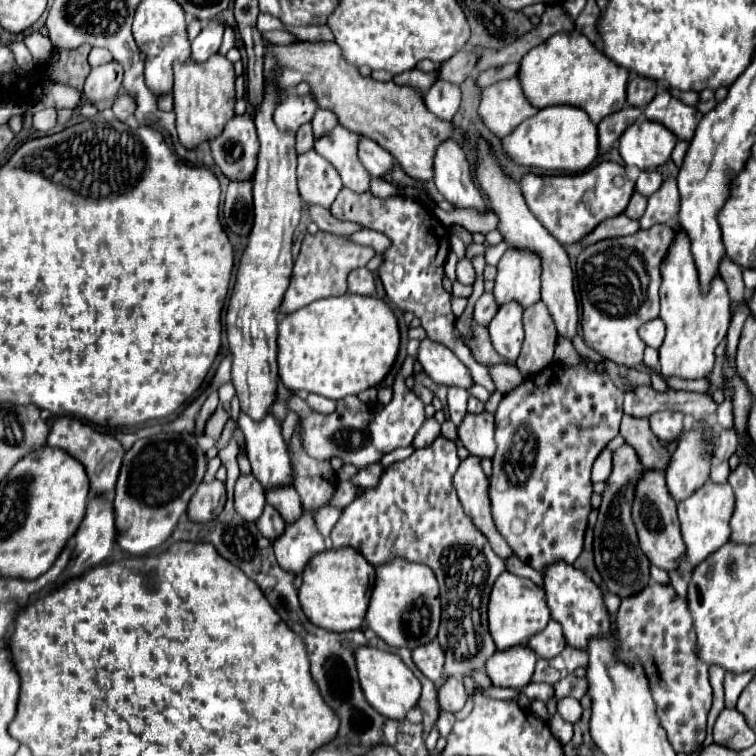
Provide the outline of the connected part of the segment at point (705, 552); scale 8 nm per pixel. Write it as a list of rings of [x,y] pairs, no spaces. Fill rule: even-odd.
[[[708,480],[690,498],[678,504],[682,536],[686,542],[686,556],[680,560],[680,574],[688,576],[696,564],[700,564],[706,556],[710,556],[730,540],[730,518],[734,514],[734,502],[736,498],[728,484],[714,484],[712,480]]]

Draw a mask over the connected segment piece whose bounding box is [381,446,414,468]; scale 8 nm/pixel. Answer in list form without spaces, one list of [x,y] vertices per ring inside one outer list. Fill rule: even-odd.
[[[414,446],[395,449],[394,451],[383,456],[381,465],[384,468],[387,468],[395,462],[408,458],[412,454],[412,452],[414,452]]]

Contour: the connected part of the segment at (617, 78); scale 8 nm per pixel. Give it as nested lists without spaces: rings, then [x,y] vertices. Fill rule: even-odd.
[[[558,32],[520,60],[518,72],[526,100],[536,108],[568,104],[582,108],[594,124],[626,104],[628,70],[602,54],[582,32]]]

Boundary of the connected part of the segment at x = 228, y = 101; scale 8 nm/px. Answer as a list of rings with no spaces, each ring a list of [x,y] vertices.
[[[214,54],[206,62],[194,62],[188,58],[186,62],[174,62],[174,114],[176,114],[176,130],[178,138],[186,148],[194,148],[204,140],[214,140],[228,118],[234,116],[234,66],[222,56]]]

